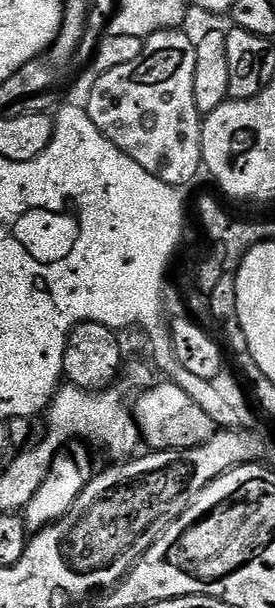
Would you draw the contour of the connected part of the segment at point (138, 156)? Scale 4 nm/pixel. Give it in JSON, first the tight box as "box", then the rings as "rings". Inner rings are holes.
{"box":[85,31,204,189],"rings":[[[158,31],[147,38],[141,57],[129,61],[129,65],[117,65],[117,69],[105,73],[105,77],[101,77],[97,85],[93,85],[93,93],[85,100],[87,115],[119,149],[133,157],[150,175],[180,189],[187,189],[198,177],[199,171],[201,175],[204,170],[203,119],[193,89],[196,73],[195,44],[185,31]]]}

